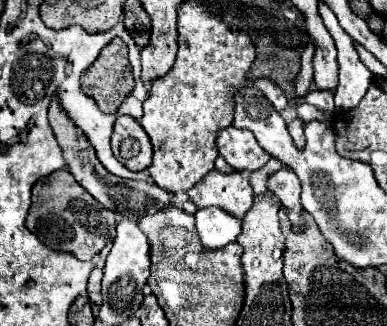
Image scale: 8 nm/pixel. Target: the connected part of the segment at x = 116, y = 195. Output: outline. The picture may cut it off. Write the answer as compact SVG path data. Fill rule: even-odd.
M52 99L50 111L48 111L48 119L50 119L50 127L52 127L54 135L56 135L56 141L58 141L60 149L62 149L62 155L64 155L68 171L104 207L108 207L110 211L114 211L118 215L132 215L134 219L138 219L142 215L154 215L154 213L162 211L164 207L172 205L172 197L174 195L164 191L164 189L160 189L154 181L120 179L120 177L110 175L108 171L104 171L104 167L98 161L98 157L96 157L92 145L88 143L88 139L84 139L84 135L80 135L80 131L76 131L76 125L64 115L64 111L60 111L58 99Z

